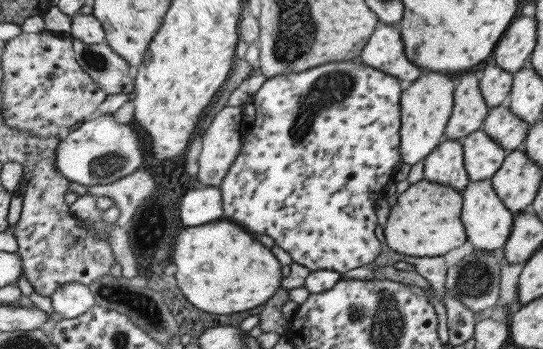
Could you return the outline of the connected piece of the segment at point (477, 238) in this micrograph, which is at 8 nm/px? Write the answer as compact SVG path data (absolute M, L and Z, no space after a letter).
M483 179L468 182L461 191L461 198L460 221L465 231L465 239L470 242L473 249L479 249L480 252L494 252L503 247L509 236L514 215L502 205L494 193L491 181Z

